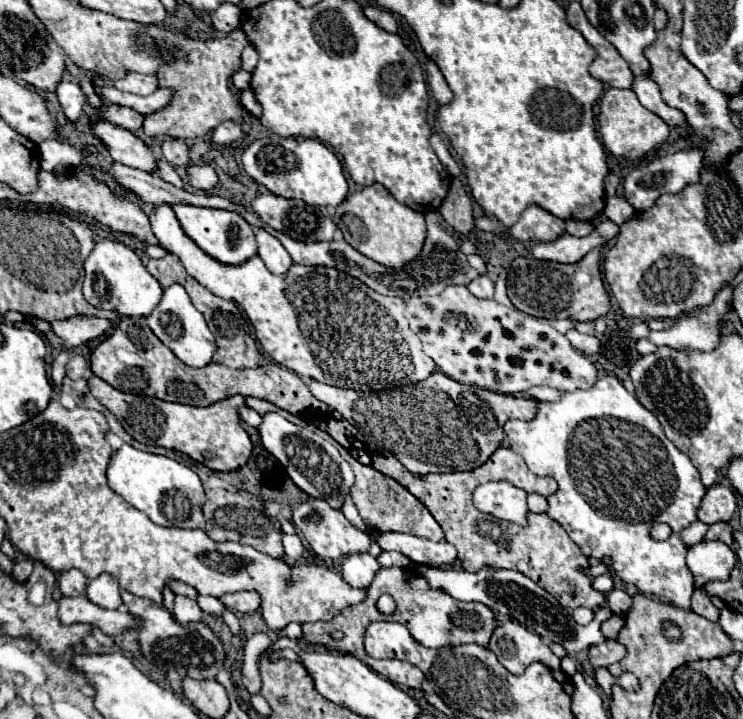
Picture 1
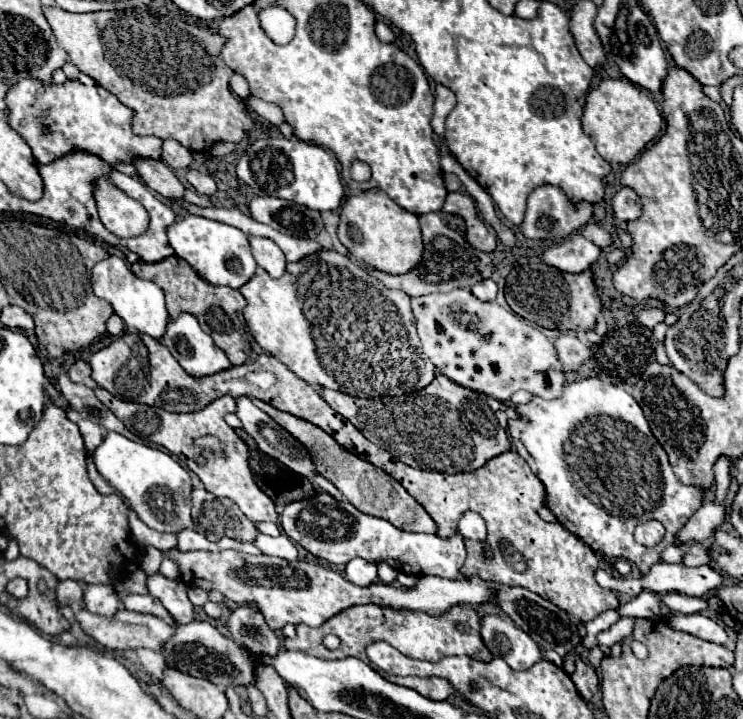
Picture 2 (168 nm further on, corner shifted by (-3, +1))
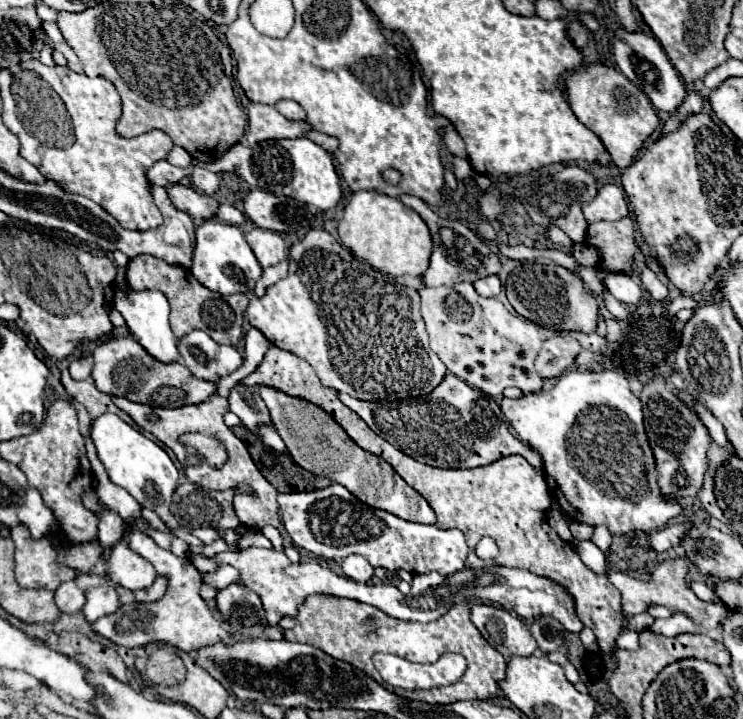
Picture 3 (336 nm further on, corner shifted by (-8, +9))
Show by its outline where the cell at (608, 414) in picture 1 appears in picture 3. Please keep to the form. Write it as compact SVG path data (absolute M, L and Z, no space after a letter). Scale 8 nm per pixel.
M572 370L564 372L554 388L526 394L520 400L504 398L500 406L518 438L542 456L550 494L572 522L588 526L604 524L612 536L624 536L630 532L656 532L682 514L684 506L678 496L662 496L658 488L656 460L644 428L642 404L632 394L626 376L610 370L602 370L600 374Z

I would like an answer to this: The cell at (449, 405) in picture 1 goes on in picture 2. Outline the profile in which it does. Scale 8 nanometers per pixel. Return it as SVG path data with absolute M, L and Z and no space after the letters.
M437 374L435 380L423 390L395 398L351 398L343 392L327 388L321 390L321 396L367 440L411 468L445 474L473 472L491 458L511 450L509 440L505 440L505 426L515 414L513 408L485 394L463 388L443 374Z

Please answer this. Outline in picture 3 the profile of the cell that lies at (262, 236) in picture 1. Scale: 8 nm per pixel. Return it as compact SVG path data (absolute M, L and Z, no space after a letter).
M252 228L246 234L246 242L250 244L262 268L278 264L280 260L288 256L288 244L278 232L270 232L264 228Z

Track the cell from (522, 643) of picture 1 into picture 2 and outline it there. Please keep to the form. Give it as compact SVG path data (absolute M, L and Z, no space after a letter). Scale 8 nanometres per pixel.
M483 616L481 638L495 658L503 658L513 670L527 670L541 660L541 650L509 618Z

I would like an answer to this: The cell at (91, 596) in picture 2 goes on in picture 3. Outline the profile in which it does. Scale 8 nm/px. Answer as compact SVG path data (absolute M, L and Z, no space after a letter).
M104 582L96 588L86 590L86 604L84 604L82 612L88 622L94 622L106 614L114 614L118 608L120 608L120 600L118 600L118 594L112 584Z

